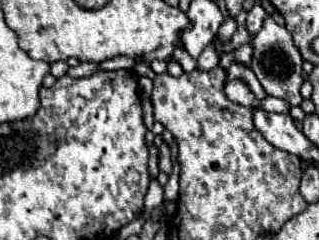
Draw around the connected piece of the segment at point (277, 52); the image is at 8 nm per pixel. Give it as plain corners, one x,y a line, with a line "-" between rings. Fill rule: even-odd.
267,16
261,32
253,38
253,46
255,46
255,54
253,54
253,60
251,60
249,68
255,72
257,80
265,88
265,92
269,96
287,100
289,106
299,106
301,100
303,100
301,94
299,94
299,88
303,84
303,76
301,76
303,60
301,60
301,56
299,56
299,52
293,44
291,34
287,32
287,28
279,26
271,16

